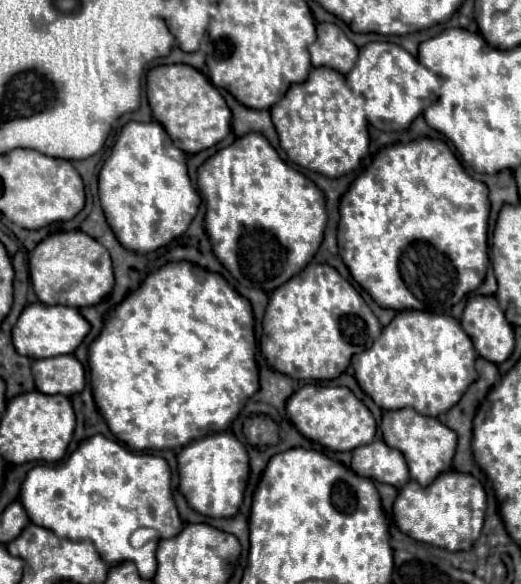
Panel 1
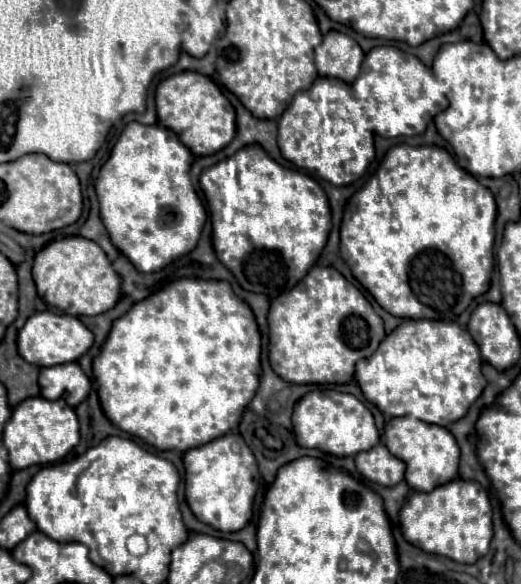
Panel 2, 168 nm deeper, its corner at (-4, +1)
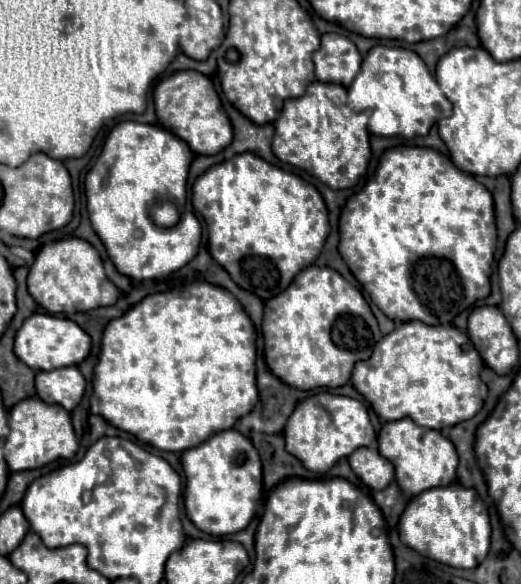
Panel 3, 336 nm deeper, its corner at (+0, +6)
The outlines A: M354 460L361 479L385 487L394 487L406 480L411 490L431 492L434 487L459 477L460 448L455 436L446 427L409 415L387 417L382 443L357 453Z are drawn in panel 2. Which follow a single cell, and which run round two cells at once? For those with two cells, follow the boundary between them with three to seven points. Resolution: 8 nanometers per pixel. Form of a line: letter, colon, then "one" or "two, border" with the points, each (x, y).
A: two, border (382, 441), (387, 449), (404, 463), (404, 479)

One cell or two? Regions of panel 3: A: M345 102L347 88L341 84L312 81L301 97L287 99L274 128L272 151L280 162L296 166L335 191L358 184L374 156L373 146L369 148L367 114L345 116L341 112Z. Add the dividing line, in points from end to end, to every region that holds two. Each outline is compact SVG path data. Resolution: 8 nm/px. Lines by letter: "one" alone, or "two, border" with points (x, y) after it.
A: one

